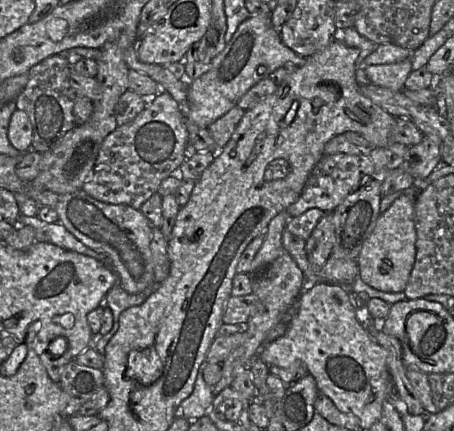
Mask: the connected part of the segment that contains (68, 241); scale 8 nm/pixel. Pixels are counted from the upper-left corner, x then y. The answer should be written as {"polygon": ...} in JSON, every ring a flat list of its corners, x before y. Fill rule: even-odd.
{"polygon":[[19,214,16,223,19,227,30,226,35,231,35,242,54,244,68,251,92,257,102,262,107,268,113,269,108,256,100,254,81,243,61,223,48,224,36,217]]}

